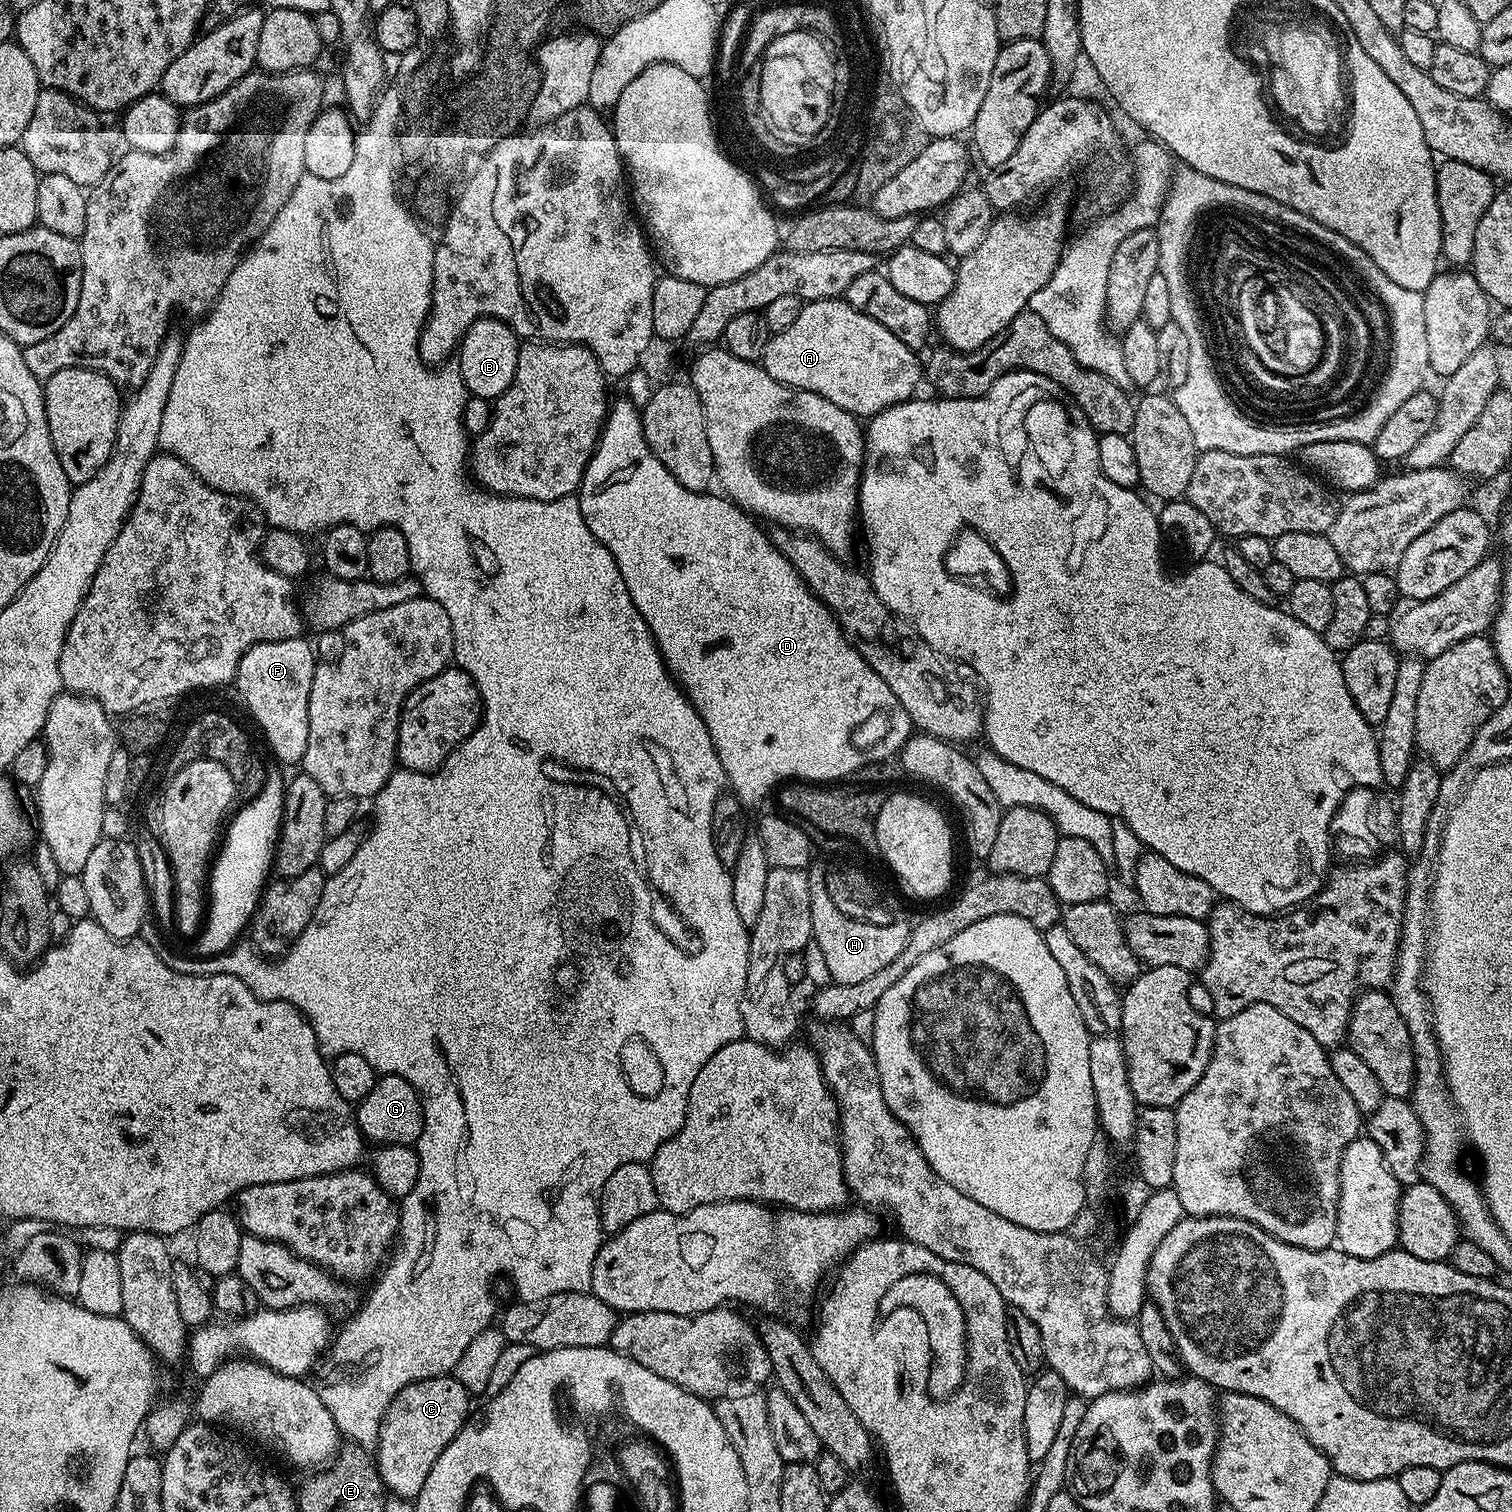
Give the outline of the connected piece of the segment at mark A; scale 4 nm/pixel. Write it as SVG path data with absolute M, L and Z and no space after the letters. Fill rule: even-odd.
M837 298L807 301L802 314L798 314L796 321L787 330L769 335L762 366L770 378L786 386L818 394L834 402L834 406L842 406L842 410L857 418L871 418L917 395L916 387L920 380L922 384L922 364L916 361L916 356L917 353L898 342L898 338L894 338L894 334L882 326L882 322L866 318L866 314L854 310L847 300Z

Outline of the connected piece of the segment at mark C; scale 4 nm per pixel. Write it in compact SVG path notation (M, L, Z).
M452 1374L414 1382L393 1398L386 1414L380 1419L380 1437L374 1449L376 1468L380 1471L385 1489L393 1497L412 1500L422 1490L422 1486L426 1486L426 1478L434 1467L434 1462L438 1462L438 1454L442 1454L442 1450L450 1446L458 1430L462 1430L462 1426L470 1418L468 1400L470 1393L466 1386L462 1386L462 1382L458 1382Z

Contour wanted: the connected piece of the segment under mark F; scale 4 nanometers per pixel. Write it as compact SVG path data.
M304 638L256 644L246 650L246 654L242 654L242 662L238 662L234 688L240 691L249 714L264 731L281 765L299 765L306 754L310 686L314 682L317 663L318 657Z

